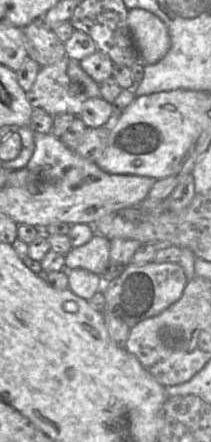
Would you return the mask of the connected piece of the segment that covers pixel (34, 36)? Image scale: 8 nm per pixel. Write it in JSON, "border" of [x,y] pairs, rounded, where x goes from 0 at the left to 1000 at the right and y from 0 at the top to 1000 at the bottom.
{"border":[[[204,41],[104,63],[128,122],[190,152],[284,140],[318,129],[303,97],[223,61]]]}

